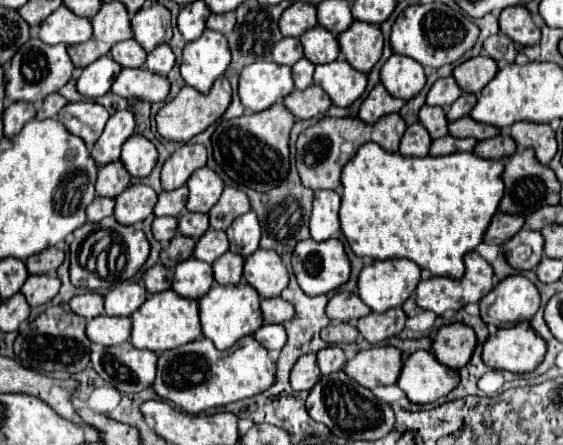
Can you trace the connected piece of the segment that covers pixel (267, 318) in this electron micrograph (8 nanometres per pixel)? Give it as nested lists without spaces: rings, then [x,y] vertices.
[[[268,298],[262,300],[262,316],[266,324],[282,324],[294,316],[294,308],[282,298]]]

